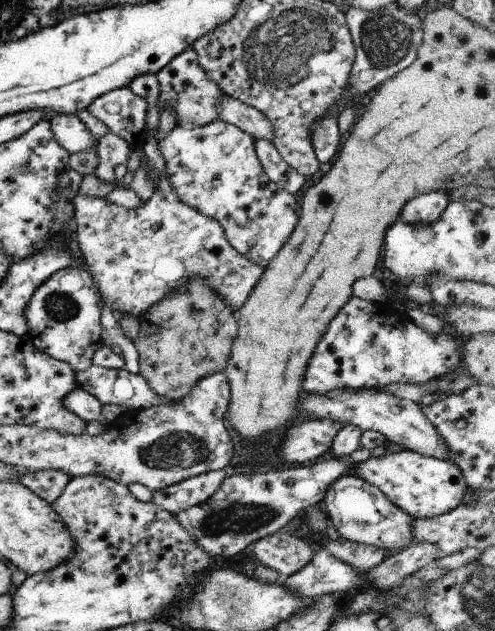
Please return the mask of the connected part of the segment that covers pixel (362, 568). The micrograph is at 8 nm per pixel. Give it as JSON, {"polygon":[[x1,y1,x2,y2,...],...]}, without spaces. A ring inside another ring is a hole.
{"polygon":[[347,539,327,544,326,549,338,559,352,565,359,573,366,573,374,566,380,565,385,558,391,555,389,550,380,550,374,546,357,544]]}

